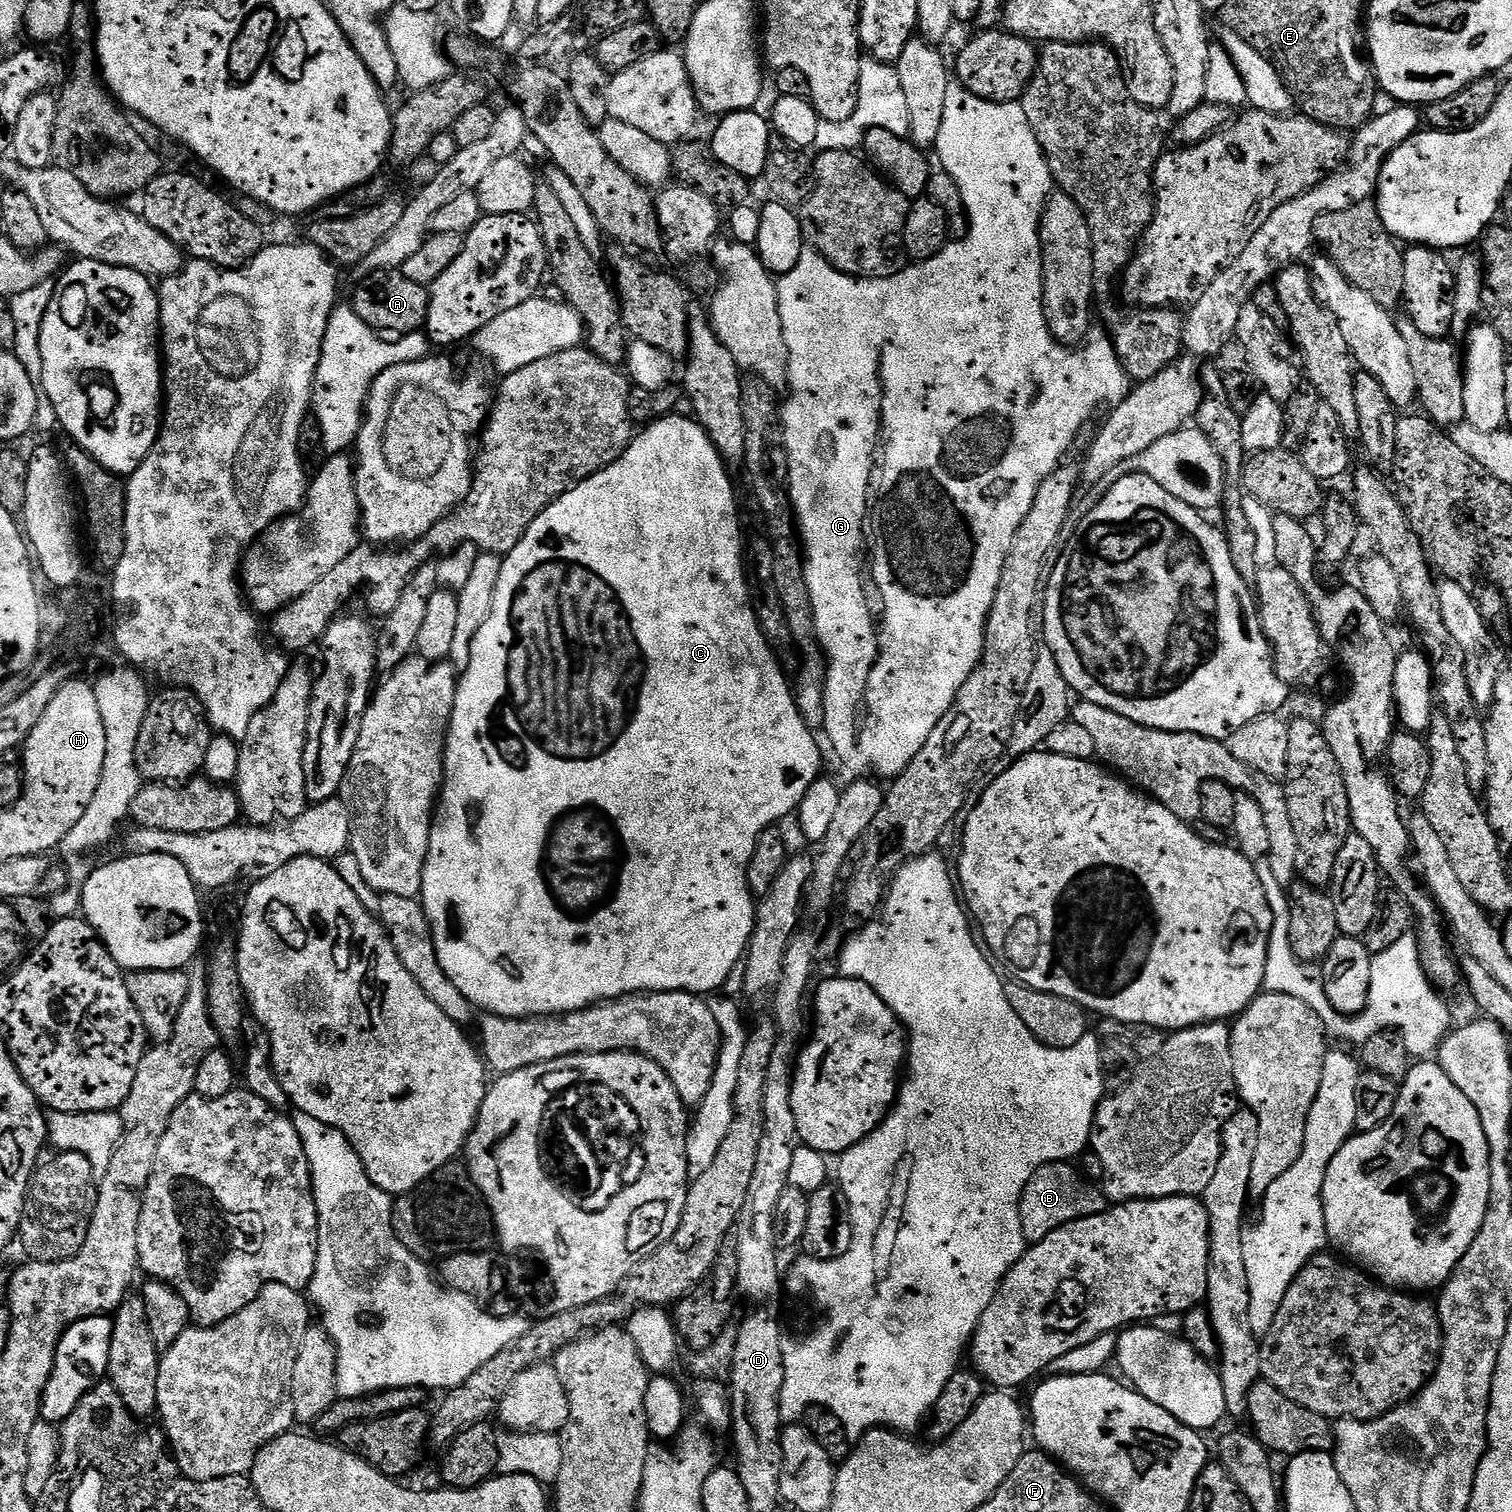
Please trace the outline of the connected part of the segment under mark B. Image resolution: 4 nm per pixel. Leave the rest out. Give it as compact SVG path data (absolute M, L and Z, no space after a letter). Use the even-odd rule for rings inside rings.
M1068 1162L1047 1164L1039 1168L1026 1182L1026 1190L1020 1199L1020 1217L1022 1234L1029 1245L1042 1242L1046 1234L1058 1230L1075 1220L1097 1216L1110 1207L1110 1201L1104 1195L1103 1187L1093 1182L1079 1167Z

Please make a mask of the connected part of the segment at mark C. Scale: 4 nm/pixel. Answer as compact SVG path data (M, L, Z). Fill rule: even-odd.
M680 415L665 416L663 420L655 420L653 424L637 431L628 449L613 464L559 496L549 508L538 514L538 518L534 518L530 530L526 530L518 546L514 546L514 550L503 557L504 565L502 574L498 574L498 590L494 590L494 606L490 606L490 618L486 618L482 630L478 630L470 650L470 662L463 669L456 685L454 710L452 719L448 721L448 738L444 745L444 783L434 809L419 899L428 915L434 934L434 946L438 950L438 962L442 962L446 978L450 978L450 982L462 990L473 1009L489 1016L505 1016L515 1020L522 1020L525 1016L558 1016L562 1012L577 1012L606 1000L617 1000L620 996L658 992L712 994L723 989L720 987L727 982L728 975L735 968L737 971L738 965L745 959L756 925L758 904L746 878L750 854L754 854L754 846L764 831L784 822L780 820L787 816L789 819L799 808L806 790L810 790L810 786L814 786L814 782L822 776L820 767L824 760L820 757L820 744L812 737L815 736L813 729L808 728L802 714L798 714L793 685L789 677L788 680L784 677L785 669L766 642L752 609L748 577L744 575L746 544L740 541L740 512L736 509L736 492L728 477L729 465L718 454L704 427L697 424L695 419Z

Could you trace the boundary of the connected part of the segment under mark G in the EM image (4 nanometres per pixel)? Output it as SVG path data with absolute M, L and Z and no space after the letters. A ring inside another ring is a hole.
M959 82L949 83L946 90L946 110L942 110L942 128L938 130L938 142L934 152L935 155L940 155L939 167L943 171L949 172L954 178L954 182L958 182L958 190L962 190L962 202L968 211L968 236L964 240L952 240L934 258L913 263L911 266L904 267L898 274L887 276L881 280L865 280L858 276L848 276L837 270L830 262L826 262L826 258L822 258L822 254L816 249L805 247L804 253L798 258L798 266L794 266L794 270L779 277L776 286L778 314L782 318L782 330L788 351L788 383L786 385L788 401L783 401L782 404L782 427L784 429L782 448L783 451L788 451L786 491L792 502L792 510L796 514L798 535L802 541L804 573L806 574L806 586L810 586L810 602L814 606L816 636L820 640L820 646L828 661L828 681L824 684L826 718L824 719L823 731L828 732L828 740L832 743L832 748L836 751L838 759L844 762L848 761L856 774L871 774L876 778L900 776L902 770L906 770L906 766L910 766L914 754L918 754L918 750L922 750L922 746L926 746L926 738L930 738L930 733L933 732L934 726L938 726L938 722L946 714L946 710L950 710L958 690L962 690L966 678L970 678L970 674L976 669L976 664L980 660L980 655L984 653L984 627L992 609L994 594L998 590L998 578L1002 578L1002 562L1006 562L1006 554L1010 550L1010 542L1014 542L1014 534L1018 530L1018 526L1026 518L1026 514L1030 514L1030 506L1034 506L1034 494L1038 494L1038 488L1042 486L1044 479L1060 467L1062 461L1067 457L1064 455L1071 450L1072 443L1079 438L1084 423L1103 404L1108 404L1107 406L1119 404L1124 399L1126 389L1130 384L1128 377L1124 375L1124 367L1120 365L1120 360L1116 357L1111 340L1107 338L1089 339L1076 347L1065 346L1057 342L1048 329L1048 323L1044 317L1044 271L1042 270L1042 254L1040 253L1040 219L1044 213L1044 204L1054 191L1054 181L1050 174L1050 166L1044 157L1044 151L1038 146L1038 138L1034 138L1034 130L1030 130L1030 126L1026 122L1026 114L1020 103L996 104L993 100L979 100L974 94L970 94L970 90L963 88Z

